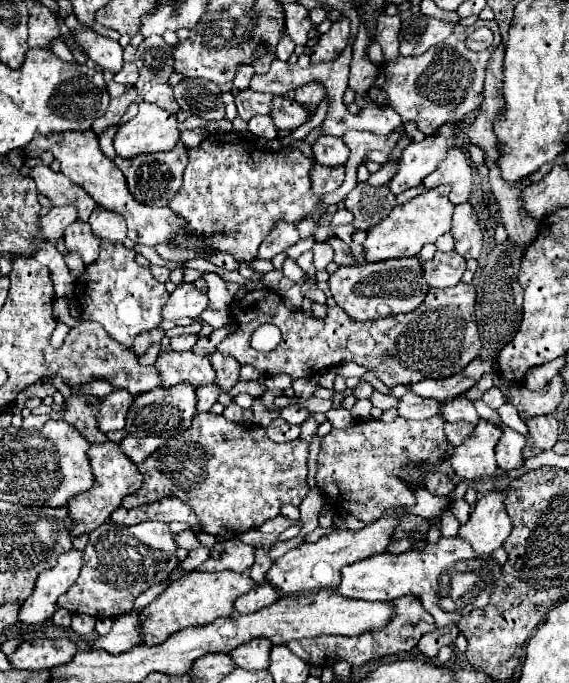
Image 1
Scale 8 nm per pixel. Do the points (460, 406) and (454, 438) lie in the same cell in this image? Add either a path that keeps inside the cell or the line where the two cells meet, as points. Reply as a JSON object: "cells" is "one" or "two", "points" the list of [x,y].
{"cells":"two","points":[[446,423],[467,421],[475,425]]}

